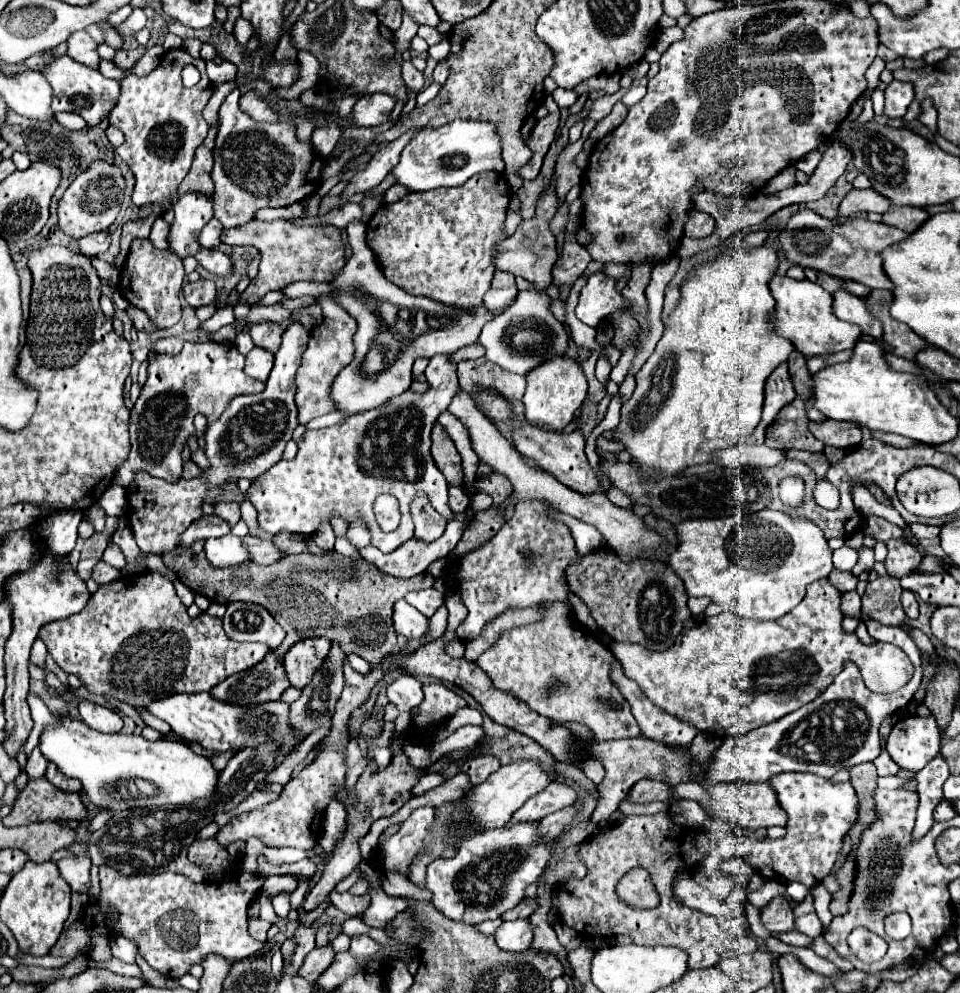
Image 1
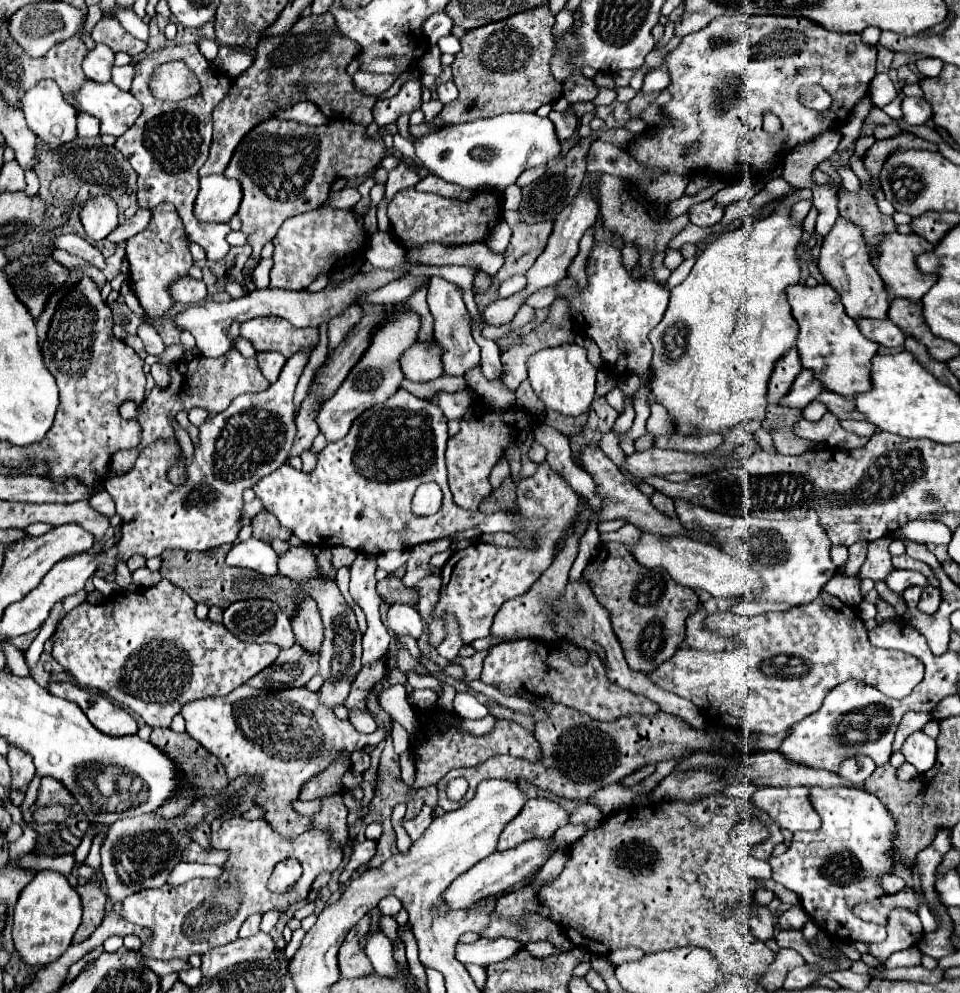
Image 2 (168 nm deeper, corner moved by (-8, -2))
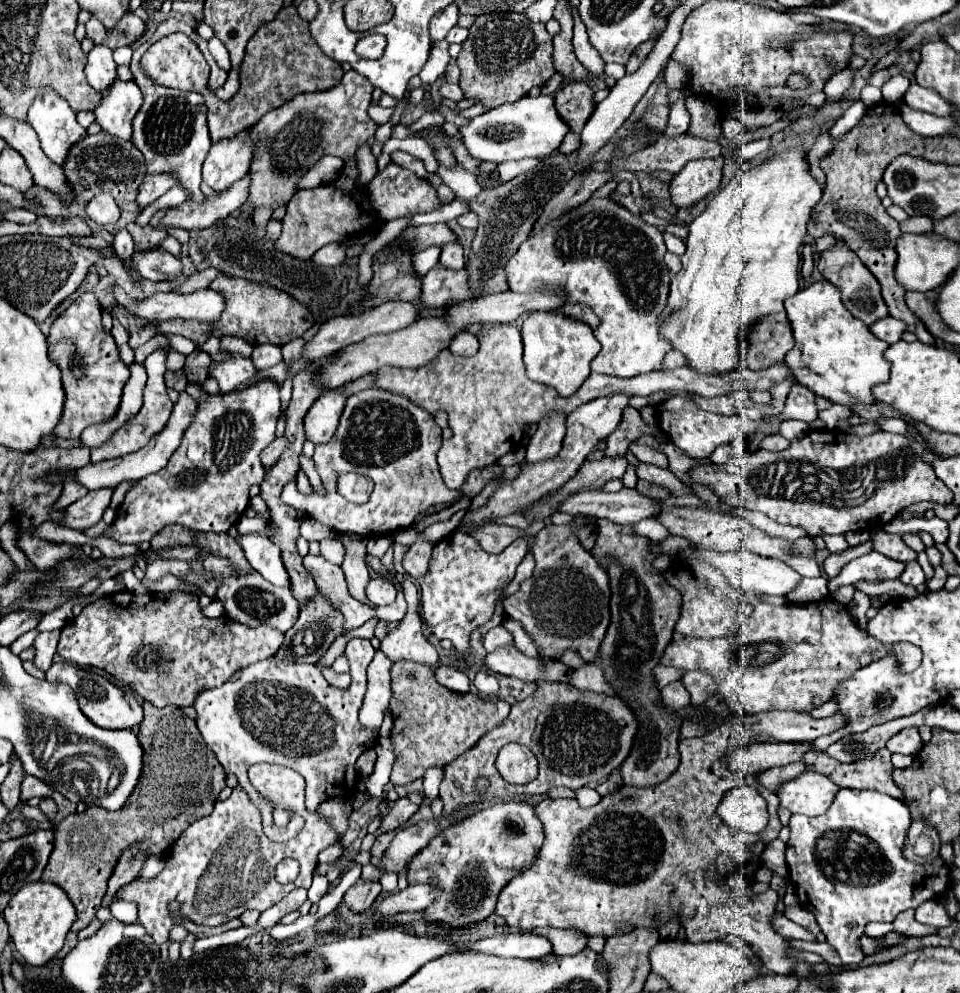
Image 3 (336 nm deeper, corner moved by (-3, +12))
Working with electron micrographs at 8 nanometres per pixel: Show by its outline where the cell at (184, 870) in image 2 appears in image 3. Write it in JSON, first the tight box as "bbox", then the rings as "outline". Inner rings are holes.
{"bbox":[136,856,164,880],"outline":[[[150,856],[144,864],[144,868],[140,870],[140,876],[136,876],[136,880],[138,878],[154,878],[162,868],[164,868],[164,858],[162,856]]]}

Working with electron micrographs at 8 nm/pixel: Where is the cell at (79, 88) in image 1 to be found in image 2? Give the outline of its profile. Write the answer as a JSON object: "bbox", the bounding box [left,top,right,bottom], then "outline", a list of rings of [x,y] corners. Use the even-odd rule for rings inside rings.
{"bbox":[73,80,141,136],"outline":[[[85,80],[73,94],[75,108],[101,120],[101,134],[121,136],[141,114],[139,102],[113,82]]]}

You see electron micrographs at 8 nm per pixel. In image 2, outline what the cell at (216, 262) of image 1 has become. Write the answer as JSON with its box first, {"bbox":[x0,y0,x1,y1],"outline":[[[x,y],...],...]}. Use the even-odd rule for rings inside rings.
{"bbox":[115,44,231,262],"outline":[[[169,44],[139,60],[131,94],[141,102],[143,112],[135,120],[135,124],[123,136],[119,136],[119,142],[115,142],[115,148],[119,146],[119,152],[131,162],[133,170],[139,174],[137,206],[155,208],[157,204],[171,202],[179,212],[187,238],[193,242],[199,242],[207,252],[207,260],[213,260],[213,262],[223,260],[231,250],[229,242],[225,240],[231,228],[229,224],[201,224],[195,220],[191,210],[199,190],[199,168],[205,164],[209,146],[211,146],[211,128],[213,128],[211,112],[227,96],[229,88],[231,88],[231,78],[219,68],[215,68],[209,60],[205,60],[197,44]],[[175,60],[183,60],[187,68],[193,68],[193,74],[197,76],[201,90],[197,96],[181,102],[157,100],[149,90],[151,68],[161,66],[163,62],[175,62]]]}

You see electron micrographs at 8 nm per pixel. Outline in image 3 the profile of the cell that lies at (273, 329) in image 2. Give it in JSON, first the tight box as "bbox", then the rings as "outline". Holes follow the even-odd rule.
{"bbox":[158,274,314,346],"outline":[[[218,274],[216,280],[210,284],[212,290],[220,292],[226,300],[226,306],[222,310],[222,316],[218,322],[214,324],[204,324],[198,320],[166,320],[166,322],[158,322],[158,330],[160,332],[172,332],[172,334],[182,334],[186,338],[190,338],[196,346],[202,346],[210,336],[222,338],[222,336],[236,336],[236,338],[244,338],[248,344],[256,346],[256,344],[276,344],[276,346],[284,346],[294,338],[300,338],[308,328],[314,326],[314,320],[308,312],[306,306],[298,304],[298,300],[294,300],[292,296],[288,296],[282,290],[276,290],[272,286],[260,284],[260,282],[250,282],[244,278],[236,278],[236,276],[228,276],[228,274]]]}

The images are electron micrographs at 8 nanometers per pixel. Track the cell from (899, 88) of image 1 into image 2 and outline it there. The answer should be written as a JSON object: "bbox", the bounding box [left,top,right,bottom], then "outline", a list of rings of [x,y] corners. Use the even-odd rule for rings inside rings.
{"bbox":[901,98,931,124],"outline":[[[903,98],[901,104],[903,110],[903,122],[907,124],[925,124],[931,118],[931,106],[923,100],[915,100],[915,98]]]}

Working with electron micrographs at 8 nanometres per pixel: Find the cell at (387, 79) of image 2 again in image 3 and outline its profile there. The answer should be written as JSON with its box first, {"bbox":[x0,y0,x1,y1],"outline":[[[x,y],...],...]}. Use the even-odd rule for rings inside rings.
{"bbox":[248,70,378,210],"outline":[[[350,70],[344,74],[338,86],[322,92],[298,94],[294,100],[290,100],[290,104],[268,112],[248,130],[256,146],[250,166],[252,186],[248,196],[254,210],[258,206],[278,208],[280,204],[286,204],[296,192],[296,182],[322,156],[330,154],[344,160],[346,156],[354,156],[356,148],[374,136],[378,124],[374,124],[366,112],[372,102],[372,90],[374,86],[364,76]],[[346,90],[354,90],[354,94],[348,96]]]}

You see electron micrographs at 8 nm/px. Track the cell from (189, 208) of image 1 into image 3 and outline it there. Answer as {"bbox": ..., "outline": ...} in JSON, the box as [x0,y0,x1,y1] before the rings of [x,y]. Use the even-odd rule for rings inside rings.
{"bbox":[202,130,254,190],"outline":[[[246,130],[238,132],[232,138],[212,144],[202,168],[202,178],[212,190],[226,190],[230,184],[248,174],[252,158],[254,142],[250,140],[250,134]]]}

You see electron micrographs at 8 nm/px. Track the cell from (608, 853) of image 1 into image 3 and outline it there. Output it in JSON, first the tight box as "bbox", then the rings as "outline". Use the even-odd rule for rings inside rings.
{"bbox":[496,718,798,974],"outline":[[[730,718],[706,736],[680,740],[682,760],[678,770],[656,786],[622,786],[614,794],[602,796],[600,802],[590,808],[580,808],[574,798],[544,798],[534,808],[546,834],[540,856],[532,868],[520,876],[514,876],[514,880],[502,888],[496,912],[508,922],[508,926],[522,928],[524,932],[532,932],[534,928],[578,928],[588,936],[608,938],[618,934],[616,930],[622,922],[630,922],[634,928],[638,928],[638,924],[654,924],[654,928],[660,928],[668,920],[678,918],[690,942],[708,942],[732,934],[742,938],[752,948],[752,952],[770,974],[794,974],[798,960],[788,954],[788,940],[772,928],[778,894],[774,890],[766,890],[764,894],[748,894],[748,891],[752,891],[749,887],[753,881],[753,875],[749,873],[755,872],[728,872],[726,864],[722,864],[722,850],[712,846],[712,842],[732,834],[732,830],[716,814],[716,808],[722,802],[722,796],[740,784],[754,786],[768,802],[770,820],[766,834],[756,836],[758,846],[754,852],[762,854],[766,844],[776,840],[782,828],[776,814],[780,806],[778,796],[762,788],[756,776],[732,772],[722,762],[722,756],[726,756],[730,750],[750,746],[752,736],[754,734],[744,724],[740,724],[740,718]]]}

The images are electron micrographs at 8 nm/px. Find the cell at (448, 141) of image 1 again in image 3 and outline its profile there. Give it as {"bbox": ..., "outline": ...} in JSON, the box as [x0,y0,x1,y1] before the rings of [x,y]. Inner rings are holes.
{"bbox":[460,96,570,162],"outline":[[[522,96],[516,102],[502,104],[482,116],[470,120],[468,126],[460,128],[464,146],[478,160],[506,162],[522,158],[544,158],[550,156],[562,144],[570,126],[560,118],[554,106],[554,96]]]}

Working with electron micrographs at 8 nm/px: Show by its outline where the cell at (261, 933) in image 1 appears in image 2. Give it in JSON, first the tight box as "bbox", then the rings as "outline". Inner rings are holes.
{"bbox":[201,932,275,976],"outline":[[[257,932],[255,936],[251,936],[247,940],[239,938],[231,944],[225,944],[221,948],[213,948],[207,954],[203,954],[201,956],[201,960],[203,960],[201,972],[203,972],[203,976],[215,976],[233,964],[269,958],[269,954],[273,950],[275,950],[273,938],[267,932]]]}

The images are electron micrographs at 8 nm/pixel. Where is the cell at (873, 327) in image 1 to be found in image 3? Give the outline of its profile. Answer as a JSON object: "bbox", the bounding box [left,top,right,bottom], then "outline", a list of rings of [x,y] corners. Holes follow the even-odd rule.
{"bbox":[870,316,906,344],"outline":[[[888,316],[886,320],[878,320],[876,324],[872,324],[870,330],[880,340],[884,340],[888,344],[894,344],[894,342],[900,342],[902,340],[902,334],[906,332],[906,322]]]}

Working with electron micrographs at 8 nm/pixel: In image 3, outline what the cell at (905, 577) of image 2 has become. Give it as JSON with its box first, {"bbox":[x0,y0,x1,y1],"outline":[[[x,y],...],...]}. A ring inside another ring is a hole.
{"bbox":[828,552,906,592],"outline":[[[868,552],[860,558],[854,558],[852,562],[848,562],[842,568],[842,572],[834,580],[830,580],[828,588],[830,588],[830,592],[834,592],[838,586],[854,584],[858,580],[868,580],[868,582],[894,580],[900,576],[904,566],[906,564],[898,564],[896,560],[886,560],[886,556],[882,556],[878,552]]]}

